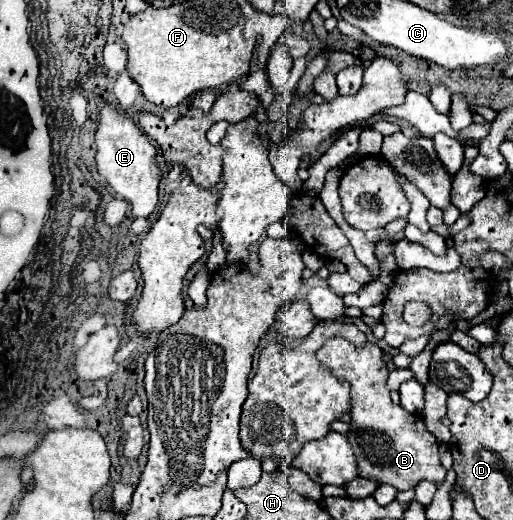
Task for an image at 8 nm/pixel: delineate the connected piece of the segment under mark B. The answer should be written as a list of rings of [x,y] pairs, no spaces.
[[[330,338],[318,350],[320,366],[334,378],[350,384],[350,428],[346,436],[358,462],[358,476],[378,484],[390,484],[396,490],[410,490],[420,480],[438,484],[446,478],[446,470],[440,464],[438,442],[434,434],[426,430],[420,414],[408,414],[400,404],[392,404],[386,386],[390,370],[382,354],[384,352],[370,340],[352,344],[344,338]]]

